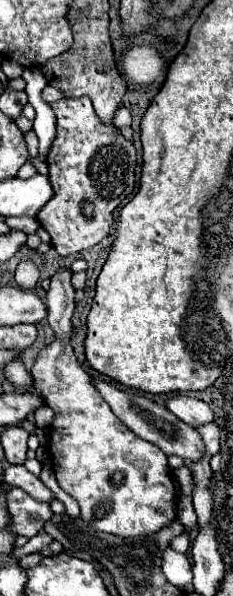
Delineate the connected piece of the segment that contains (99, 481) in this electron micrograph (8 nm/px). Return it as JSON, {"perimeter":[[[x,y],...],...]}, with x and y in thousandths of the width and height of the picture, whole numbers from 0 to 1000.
{"perimeter":[[[258,451],[215,468],[206,542],[232,552],[240,569],[163,592],[155,609],[137,616],[155,656],[172,656],[197,680],[232,690],[232,703],[206,716],[206,730],[215,730],[206,757],[232,770],[232,794],[240,794],[249,814],[335,841],[343,867],[403,888],[481,894],[506,901],[644,898],[695,888],[695,881],[730,878],[764,857],[764,834],[738,810],[721,767],[644,740],[609,740],[592,730],[541,720],[541,713],[506,700],[489,700],[472,680],[455,680],[455,673],[403,653],[386,629],[335,609],[318,586],[300,579],[300,565],[309,565],[300,532],[318,522],[318,482],[300,478],[300,465],[309,465],[300,455]]]}

